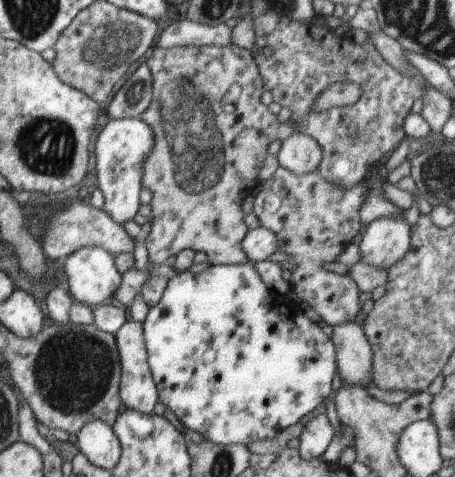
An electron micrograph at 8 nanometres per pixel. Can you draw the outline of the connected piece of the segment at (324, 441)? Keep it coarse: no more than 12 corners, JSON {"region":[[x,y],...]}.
{"region":[[326,413],[303,424],[298,454],[321,457],[334,436]]}

